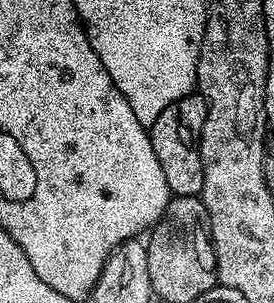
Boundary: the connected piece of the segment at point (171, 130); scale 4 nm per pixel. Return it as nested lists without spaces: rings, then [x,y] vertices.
[[[191,93],[172,101],[154,124],[149,127],[152,149],[156,149],[156,161],[164,169],[164,181],[168,181],[171,196],[201,196],[204,185],[204,165],[200,157],[200,137],[206,120],[206,98],[200,93]]]

